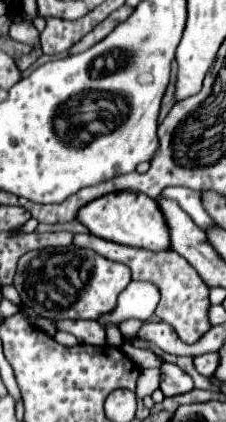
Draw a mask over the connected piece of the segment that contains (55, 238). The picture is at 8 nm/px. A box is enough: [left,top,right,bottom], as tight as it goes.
[47,233,209,344]

